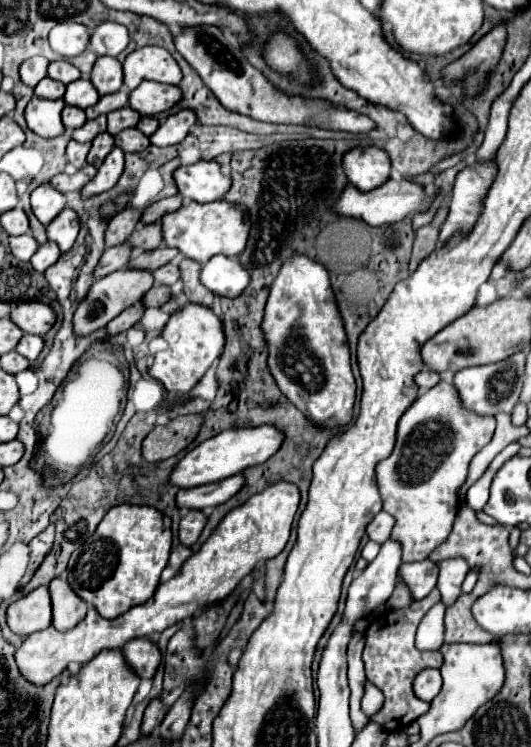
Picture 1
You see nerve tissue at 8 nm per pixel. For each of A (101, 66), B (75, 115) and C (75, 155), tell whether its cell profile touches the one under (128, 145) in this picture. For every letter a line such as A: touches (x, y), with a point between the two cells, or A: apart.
A: apart
B: apart
C: apart

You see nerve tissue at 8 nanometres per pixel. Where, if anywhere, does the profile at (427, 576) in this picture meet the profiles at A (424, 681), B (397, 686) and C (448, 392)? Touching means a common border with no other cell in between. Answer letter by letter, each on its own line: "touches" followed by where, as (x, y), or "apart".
A: apart
B: touches (427, 595)
C: touches (414, 561)

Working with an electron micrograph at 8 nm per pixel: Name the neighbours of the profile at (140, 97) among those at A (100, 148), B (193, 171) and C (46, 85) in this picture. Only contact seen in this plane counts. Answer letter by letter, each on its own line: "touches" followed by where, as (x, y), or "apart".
A: apart
B: apart
C: apart

